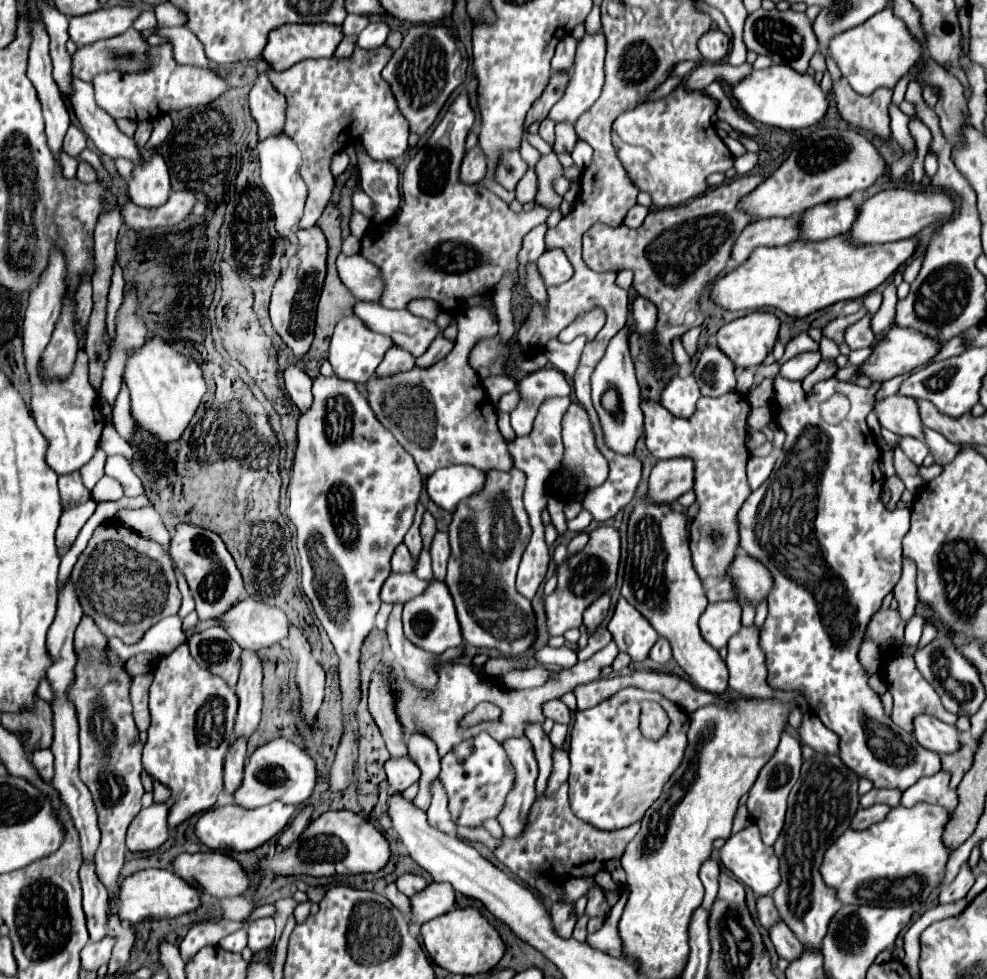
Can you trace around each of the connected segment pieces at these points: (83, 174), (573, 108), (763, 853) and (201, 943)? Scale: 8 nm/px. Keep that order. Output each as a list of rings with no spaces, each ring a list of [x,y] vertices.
[[[79,162],[79,168],[77,168],[77,180],[83,182],[83,184],[91,184],[97,180],[97,174],[93,170],[93,166],[87,162]]]
[[[585,34],[579,40],[579,46],[577,46],[577,56],[575,56],[575,66],[573,66],[575,68],[573,70],[573,80],[569,82],[569,88],[565,90],[563,100],[559,100],[551,108],[551,112],[549,112],[551,120],[555,120],[555,122],[567,122],[567,124],[575,126],[575,122],[579,120],[579,116],[585,114],[595,104],[595,100],[601,94],[603,82],[605,82],[603,60],[605,60],[605,38],[603,36],[589,36],[589,34]]]
[[[755,824],[743,828],[741,832],[735,832],[727,838],[727,842],[723,844],[721,848],[721,854],[719,854],[719,862],[743,884],[747,884],[755,896],[765,896],[765,894],[771,894],[777,884],[779,884],[779,864],[777,864],[777,858],[773,856],[773,850],[769,846],[765,846],[761,842],[761,836],[759,836],[759,828]]]
[[[225,918],[219,920],[219,922],[195,924],[179,946],[183,960],[187,962],[193,954],[197,954],[205,946],[217,946],[223,936],[227,936],[227,934],[239,930],[239,928],[243,928],[241,922],[233,922],[233,920],[225,920]]]

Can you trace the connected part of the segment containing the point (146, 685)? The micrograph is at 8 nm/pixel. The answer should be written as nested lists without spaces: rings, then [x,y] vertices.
[[[141,674],[135,678],[131,686],[131,704],[133,704],[133,716],[137,718],[137,728],[143,732],[149,728],[151,718],[149,718],[149,688],[151,688],[153,676],[151,674]]]

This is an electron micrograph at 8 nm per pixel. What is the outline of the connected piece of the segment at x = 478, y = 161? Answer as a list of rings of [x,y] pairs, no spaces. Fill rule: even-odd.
[[[475,146],[473,150],[469,150],[461,162],[459,168],[459,180],[463,184],[479,184],[487,174],[487,162],[485,162],[485,154],[479,146]]]

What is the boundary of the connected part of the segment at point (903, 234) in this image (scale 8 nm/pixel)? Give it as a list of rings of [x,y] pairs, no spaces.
[[[885,190],[861,204],[861,212],[857,216],[857,224],[849,230],[853,244],[879,244],[879,242],[897,242],[905,238],[917,236],[923,228],[951,220],[955,214],[955,202],[947,192],[925,192],[925,190]]]

